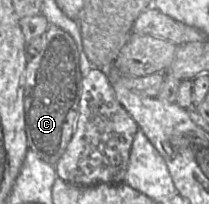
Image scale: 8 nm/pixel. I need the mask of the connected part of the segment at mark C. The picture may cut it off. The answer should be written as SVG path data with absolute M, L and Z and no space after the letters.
M49 25L44 36L44 48L28 59L25 68L25 131L28 149L44 162L55 166L75 131L83 76L80 54L73 37L56 25Z

